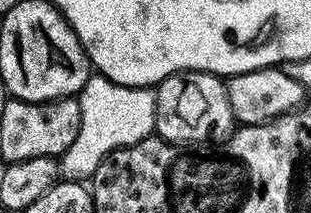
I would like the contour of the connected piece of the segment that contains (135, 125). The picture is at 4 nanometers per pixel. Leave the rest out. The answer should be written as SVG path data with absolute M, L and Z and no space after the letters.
M100 72L90 73L87 84L79 95L81 103L81 127L79 136L71 148L67 148L59 158L62 175L74 179L91 176L99 164L113 150L120 146L130 146L150 137L157 124L157 95L152 89L140 86L124 86L113 82Z

